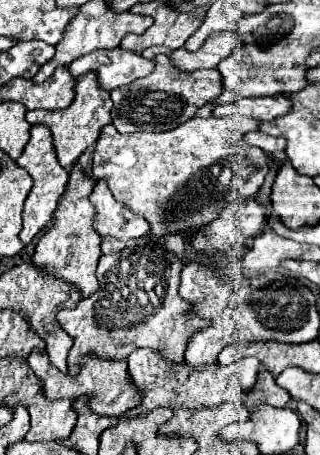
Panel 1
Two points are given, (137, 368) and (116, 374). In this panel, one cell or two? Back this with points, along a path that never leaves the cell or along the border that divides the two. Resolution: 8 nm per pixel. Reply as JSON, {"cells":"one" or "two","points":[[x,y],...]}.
{"cells":"two","points":[[117,417],[137,407],[141,401],[141,393],[130,383],[127,372],[127,360]]}

